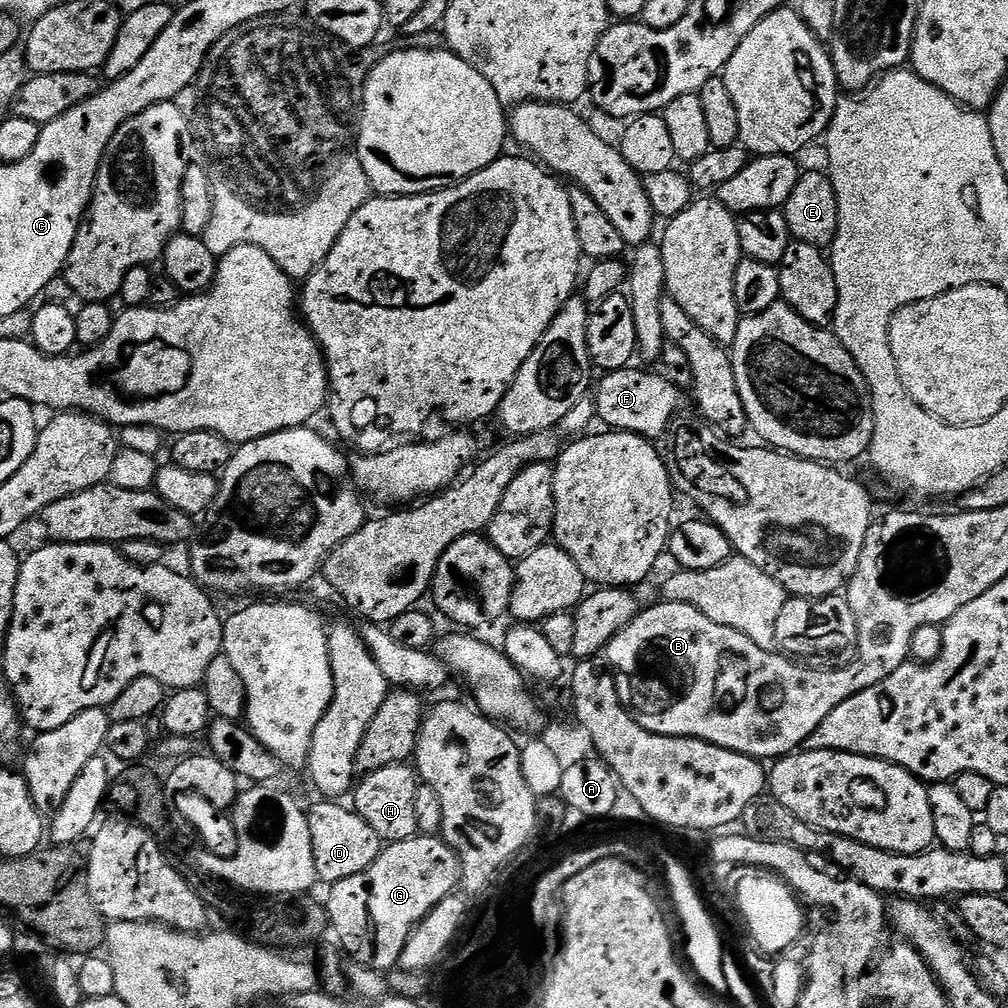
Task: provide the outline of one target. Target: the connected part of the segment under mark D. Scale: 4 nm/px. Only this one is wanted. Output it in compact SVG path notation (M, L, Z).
M320 802L324 804L316 804L313 808L307 809L308 825L310 826L310 842L314 850L314 866L316 867L316 879L325 885L331 886L342 882L342 878L354 878L354 874L362 874L362 870L366 870L373 862L380 857L382 841L378 838L378 834L374 834L374 830L370 830L370 826L366 826L366 822L351 807L343 808L340 802Z

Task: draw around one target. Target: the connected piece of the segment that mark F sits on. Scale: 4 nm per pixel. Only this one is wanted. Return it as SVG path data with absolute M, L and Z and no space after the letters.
M629 366L607 373L603 377L604 381L601 384L599 381L595 385L594 407L599 423L608 424L604 426L609 429L617 432L632 432L635 436L656 442L659 441L659 436L669 435L677 419L675 416L684 408L686 392L685 389L674 386L659 371L643 372L636 367Z

